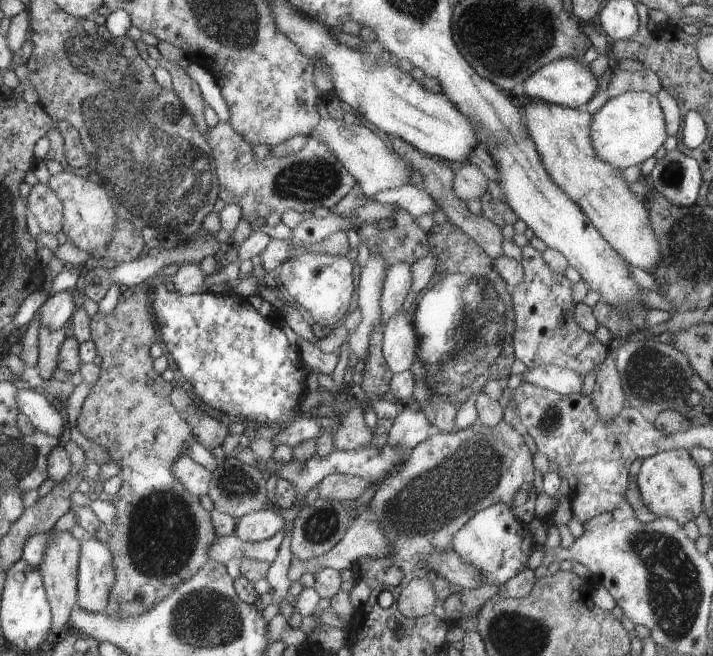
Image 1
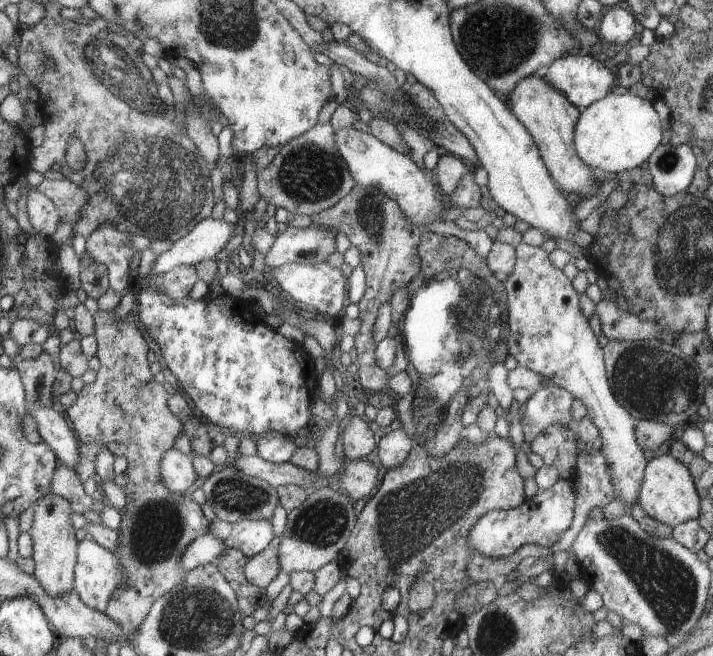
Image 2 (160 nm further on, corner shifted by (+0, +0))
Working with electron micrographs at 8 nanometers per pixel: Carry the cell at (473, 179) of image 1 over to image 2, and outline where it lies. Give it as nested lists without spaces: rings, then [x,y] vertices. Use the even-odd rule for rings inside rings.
[[[442,151],[439,155],[436,168],[432,170],[431,175],[436,175],[437,186],[444,194],[452,194],[456,188],[457,182],[460,182],[462,176],[468,171],[472,171],[472,165],[455,157],[448,152]]]

